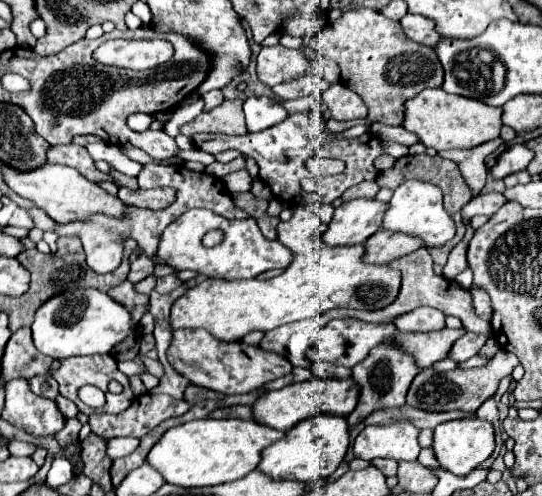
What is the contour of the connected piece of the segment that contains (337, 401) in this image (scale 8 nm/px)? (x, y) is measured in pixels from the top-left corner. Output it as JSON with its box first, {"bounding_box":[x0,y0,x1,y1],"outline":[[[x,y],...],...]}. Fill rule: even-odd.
{"bounding_box":[253,379,359,431],"outline":[[[309,379],[303,383],[293,383],[287,385],[279,391],[269,391],[265,395],[261,395],[255,403],[253,403],[253,419],[261,425],[279,429],[279,431],[289,431],[291,427],[295,427],[299,421],[321,415],[321,413],[331,413],[331,415],[339,415],[339,417],[347,417],[355,405],[357,405],[357,397],[359,397],[359,385],[353,379],[347,381],[339,381],[339,379]]]}

